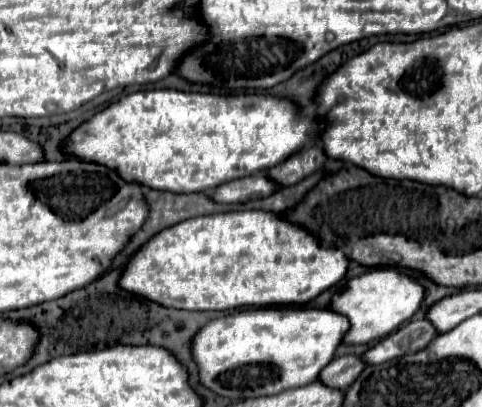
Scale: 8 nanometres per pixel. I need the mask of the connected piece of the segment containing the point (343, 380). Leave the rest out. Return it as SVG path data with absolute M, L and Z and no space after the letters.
M357 356L333 358L333 362L329 362L329 366L325 366L321 370L319 382L329 388L335 388L335 390L345 390L355 382L357 374L361 374L363 368L365 368L365 364Z

